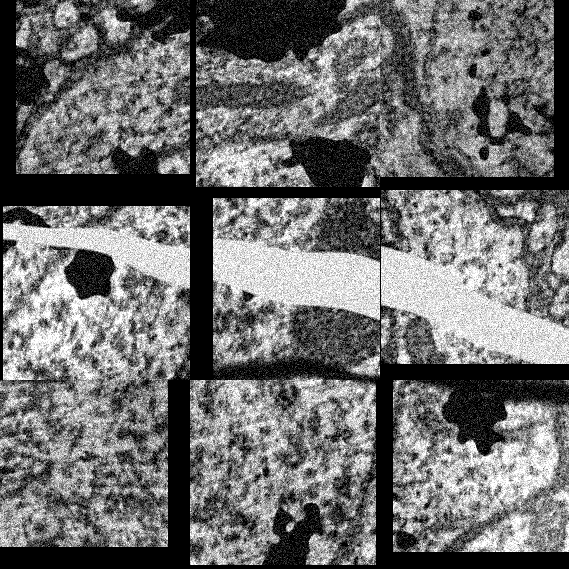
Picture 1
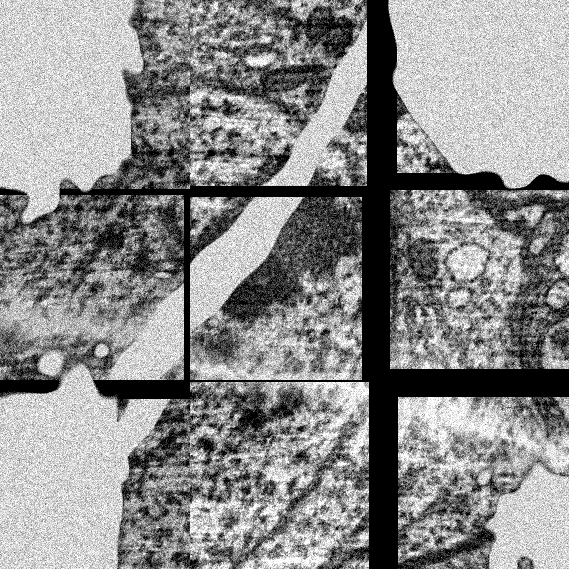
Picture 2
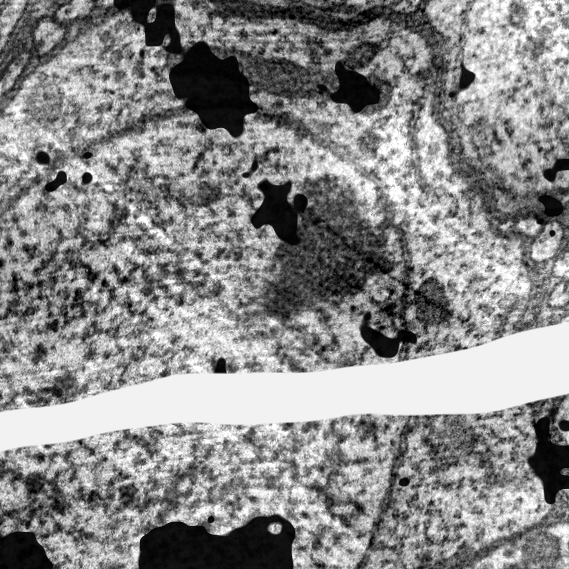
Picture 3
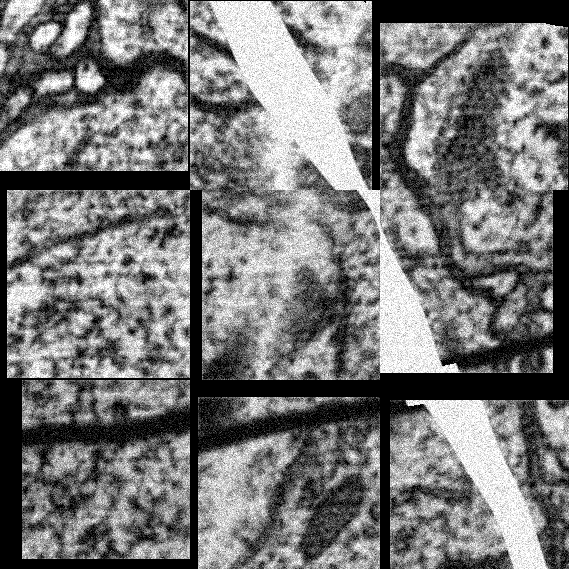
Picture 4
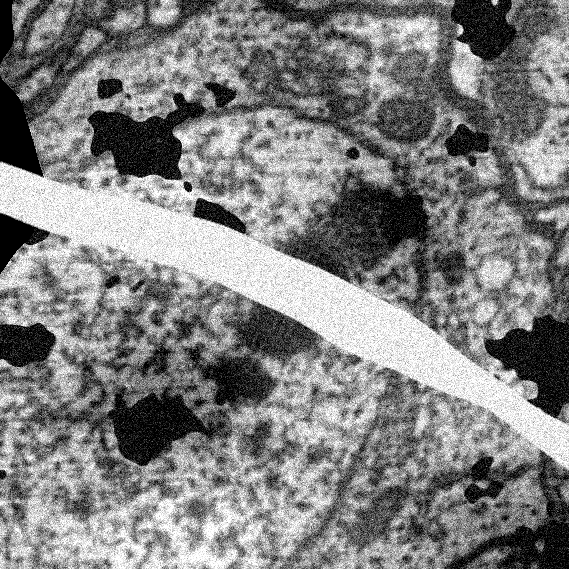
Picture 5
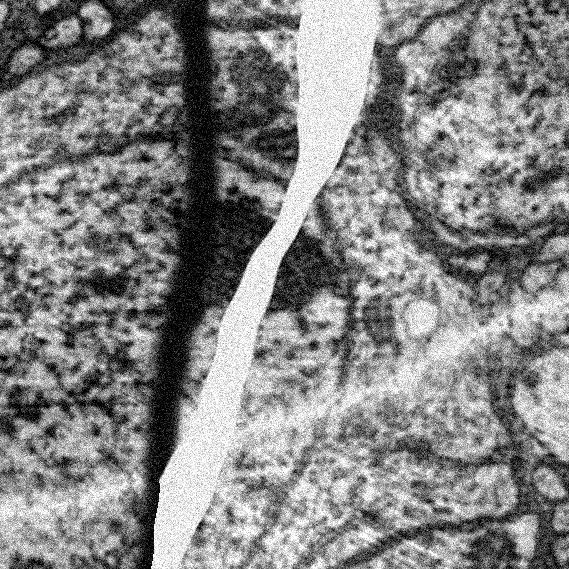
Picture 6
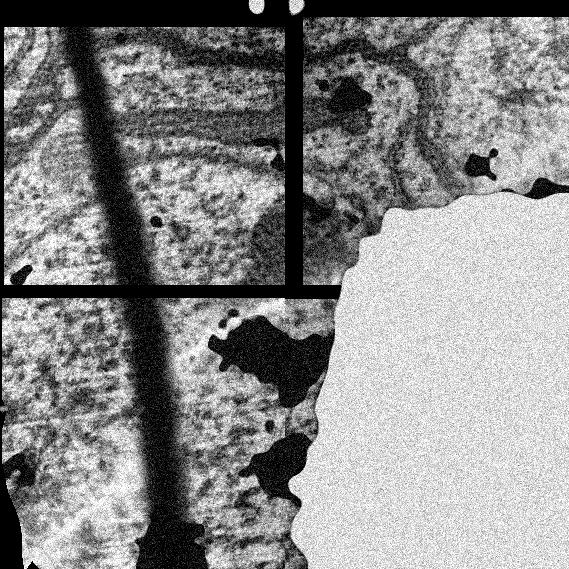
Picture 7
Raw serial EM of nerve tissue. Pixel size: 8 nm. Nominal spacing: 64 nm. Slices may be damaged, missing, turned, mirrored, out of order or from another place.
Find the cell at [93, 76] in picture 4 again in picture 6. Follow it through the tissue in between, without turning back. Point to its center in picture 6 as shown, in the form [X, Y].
[98, 24]

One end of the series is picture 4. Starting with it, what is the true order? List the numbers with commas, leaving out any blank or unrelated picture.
4, 5, 2, 6, 1, 3, 7

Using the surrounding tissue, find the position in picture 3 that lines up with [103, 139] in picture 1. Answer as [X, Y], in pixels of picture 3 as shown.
[95, 102]

